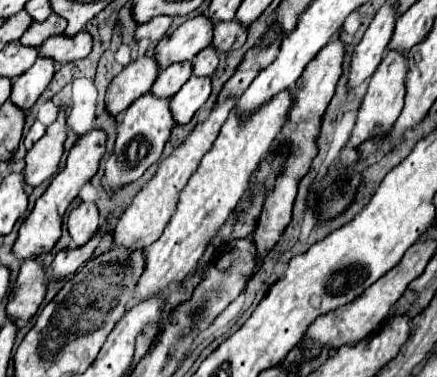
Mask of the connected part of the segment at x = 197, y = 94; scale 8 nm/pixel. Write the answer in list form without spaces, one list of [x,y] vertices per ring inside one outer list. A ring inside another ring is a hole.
[[[190,78],[170,100],[170,112],[176,124],[188,124],[196,110],[210,96],[210,78]]]

